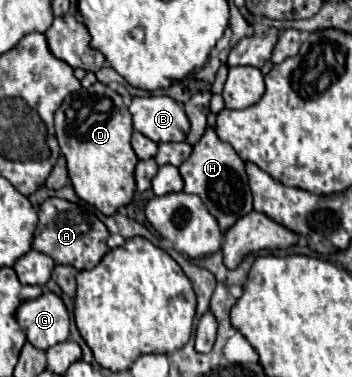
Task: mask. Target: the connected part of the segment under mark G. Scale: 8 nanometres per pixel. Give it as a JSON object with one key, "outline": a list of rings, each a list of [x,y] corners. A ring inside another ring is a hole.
{"outline":[[[44,292],[36,300],[26,300],[16,312],[20,328],[38,350],[48,350],[68,338],[70,316],[64,302],[54,292]]]}

